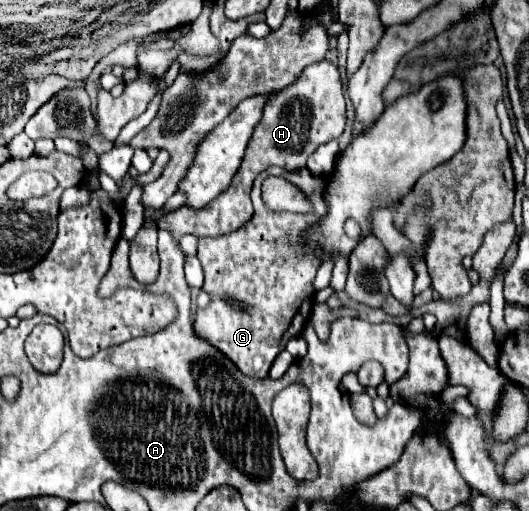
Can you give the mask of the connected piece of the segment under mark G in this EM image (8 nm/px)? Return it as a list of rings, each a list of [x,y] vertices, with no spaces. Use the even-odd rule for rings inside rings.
[[[254,192],[254,202],[256,202],[254,206],[256,206],[258,222],[248,222],[248,226],[242,226],[236,232],[198,242],[198,260],[202,262],[202,268],[206,272],[206,290],[212,296],[212,302],[206,308],[197,311],[195,332],[204,342],[212,344],[226,358],[230,358],[232,364],[240,372],[244,372],[248,378],[264,380],[264,378],[268,378],[268,372],[270,372],[274,358],[284,350],[290,336],[294,336],[290,332],[290,330],[294,330],[292,320],[300,312],[302,298],[304,298],[302,326],[310,316],[312,298],[314,298],[312,280],[314,280],[316,270],[320,266],[320,256],[304,256],[304,248],[298,246],[296,250],[292,250],[292,260],[280,260],[280,252],[286,250],[286,246],[282,246],[284,236],[304,232],[304,228],[308,228],[308,224],[312,224],[312,220],[310,220],[312,212],[298,214],[298,212],[272,212],[272,210],[268,210],[268,222],[266,222],[266,216],[262,212],[262,210],[266,210],[262,204],[262,196],[258,196],[256,192]],[[222,296],[234,296],[238,300],[252,304],[252,312],[236,312],[234,308],[230,308],[228,304],[222,302]]]

